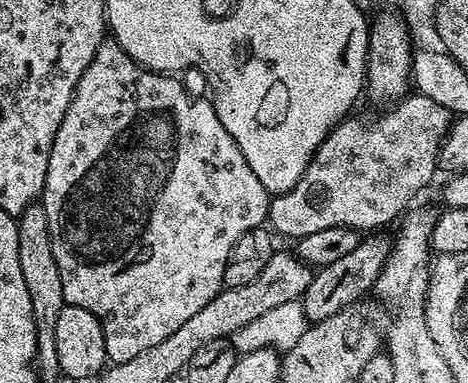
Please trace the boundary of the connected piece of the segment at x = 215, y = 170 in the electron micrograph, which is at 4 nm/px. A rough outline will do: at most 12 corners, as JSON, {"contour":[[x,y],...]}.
{"contour":[[114,41],[42,202],[107,362],[224,287],[270,196],[207,98]]}

